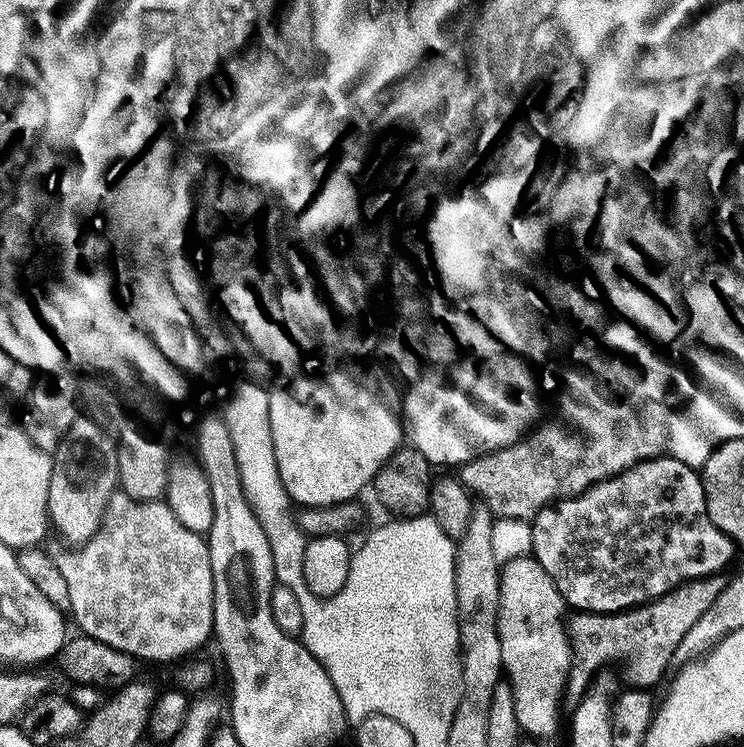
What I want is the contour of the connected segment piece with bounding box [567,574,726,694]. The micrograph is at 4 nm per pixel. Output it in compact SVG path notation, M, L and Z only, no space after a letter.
M723 575L705 576L702 580L688 580L665 596L659 596L649 604L628 608L625 612L576 612L573 620L571 617L567 621L573 656L568 688L577 694L583 693L611 660L624 660L624 676L631 687L655 689L668 663L673 663L682 638L686 638L690 626L714 606L725 583Z

